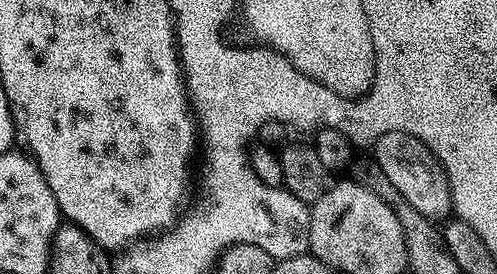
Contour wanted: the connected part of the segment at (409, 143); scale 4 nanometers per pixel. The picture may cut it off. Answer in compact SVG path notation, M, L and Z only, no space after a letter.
M394 129L376 138L374 150L376 163L382 165L382 173L390 177L390 185L394 185L394 189L398 189L398 193L402 193L402 197L406 197L406 201L410 201L410 205L418 209L418 213L437 217L436 215L452 211L452 194L446 173L434 153L430 153L430 149L426 149L426 145L418 141L418 137Z

